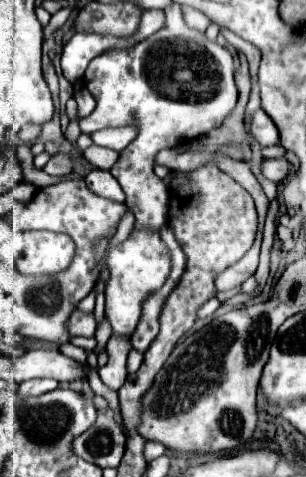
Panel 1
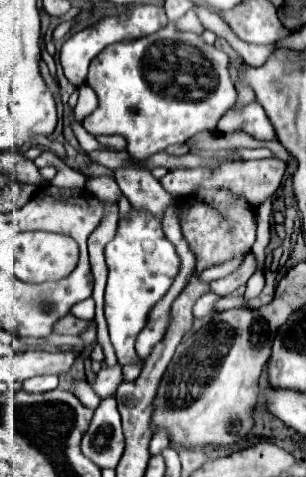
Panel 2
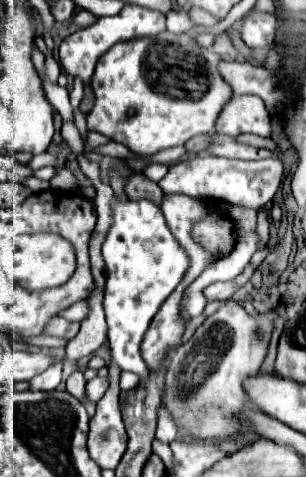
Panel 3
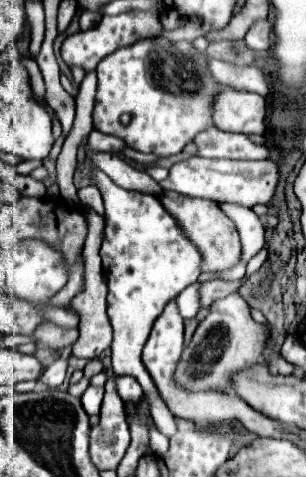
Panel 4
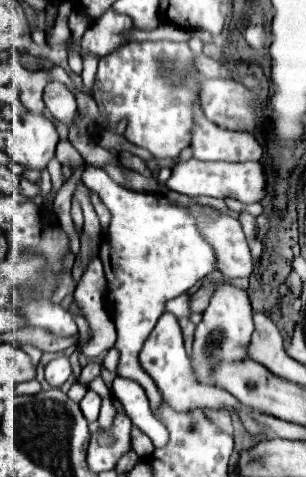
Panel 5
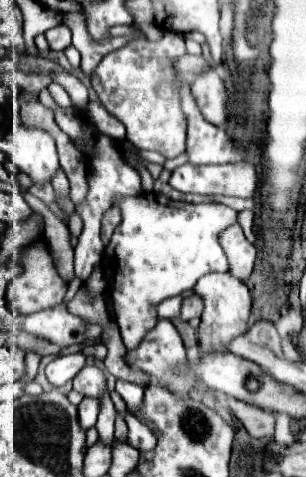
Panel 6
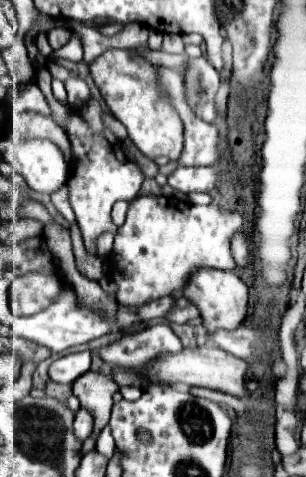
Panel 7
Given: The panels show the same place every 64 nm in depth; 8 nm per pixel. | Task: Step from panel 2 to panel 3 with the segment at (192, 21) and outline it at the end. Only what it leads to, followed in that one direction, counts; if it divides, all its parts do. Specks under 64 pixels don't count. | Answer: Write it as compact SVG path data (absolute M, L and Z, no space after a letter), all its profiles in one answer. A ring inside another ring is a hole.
M170 12L168 14L168 30L174 34L182 34L182 32L190 32L192 28L196 28L196 22L190 18L190 14L176 14Z

